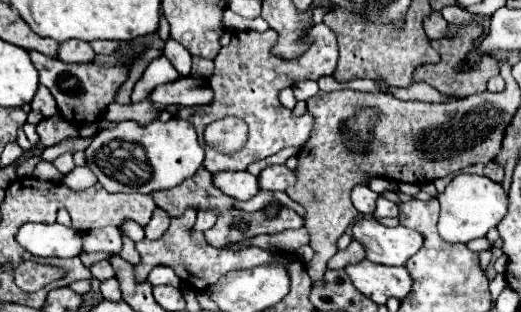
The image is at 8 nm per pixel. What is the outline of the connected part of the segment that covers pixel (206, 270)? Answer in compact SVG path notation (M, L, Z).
M184 216L180 218L172 218L170 228L158 238L158 240L140 240L136 242L136 250L142 256L142 262L138 266L134 266L136 270L136 278L146 278L148 272L158 266L158 264L166 264L172 266L176 270L176 274L188 282L190 286L194 286L196 290L204 290L208 286L212 286L212 282L216 282L222 274L230 272L230 270L240 270L240 268L254 268L254 266L266 266L268 262L272 262L274 254L270 250L262 250L262 248L242 248L236 252L224 252L218 248L212 248L204 236L200 232L186 232L184 230Z

